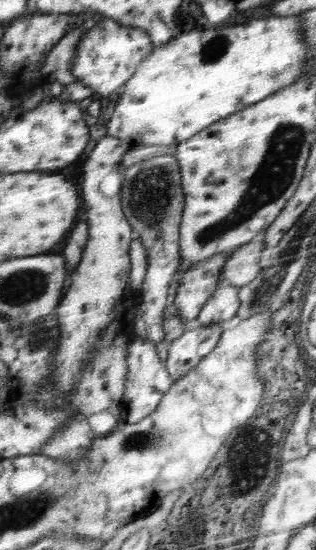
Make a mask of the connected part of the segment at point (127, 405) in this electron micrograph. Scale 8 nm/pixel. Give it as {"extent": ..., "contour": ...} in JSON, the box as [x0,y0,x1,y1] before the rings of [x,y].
{"extent":[119,334,174,425],"contour":[[[136,334],[135,338],[127,345],[126,353],[127,374],[125,375],[119,420],[121,420],[121,424],[133,425],[143,421],[157,408],[159,401],[169,390],[174,380],[167,372],[166,363],[159,361],[155,345],[151,341]]]}

